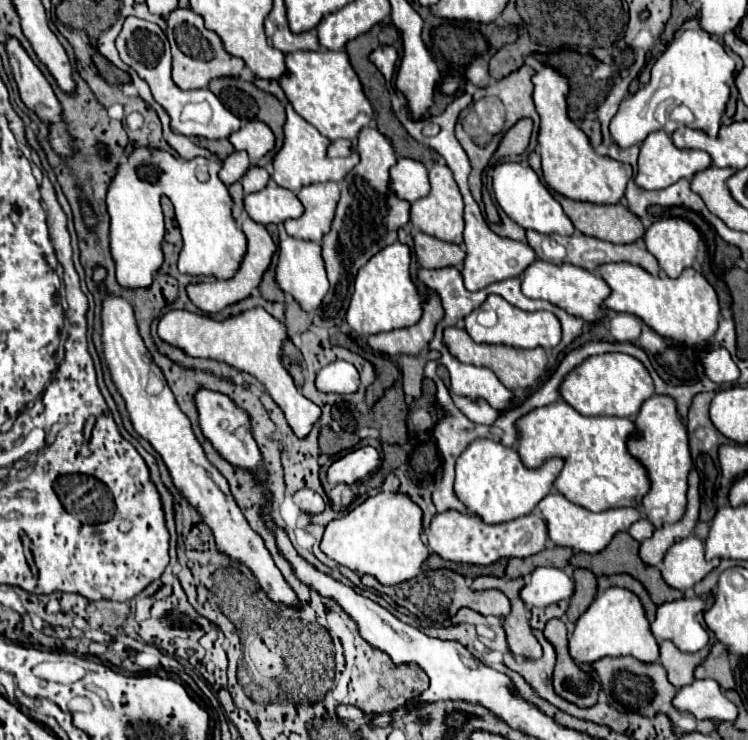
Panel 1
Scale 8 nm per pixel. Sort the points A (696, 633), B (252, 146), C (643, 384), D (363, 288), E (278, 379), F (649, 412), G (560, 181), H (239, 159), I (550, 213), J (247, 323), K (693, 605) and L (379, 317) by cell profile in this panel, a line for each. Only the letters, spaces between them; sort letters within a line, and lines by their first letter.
A K
B
C
D L
E J
F
G
H
I

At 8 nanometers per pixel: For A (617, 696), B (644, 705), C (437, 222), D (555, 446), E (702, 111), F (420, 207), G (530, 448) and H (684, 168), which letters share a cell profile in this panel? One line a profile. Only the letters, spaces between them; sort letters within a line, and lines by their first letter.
A B
C F
D G
E
H

